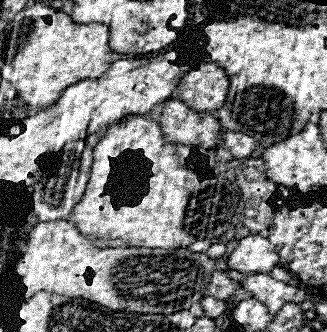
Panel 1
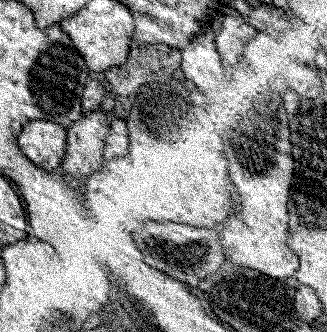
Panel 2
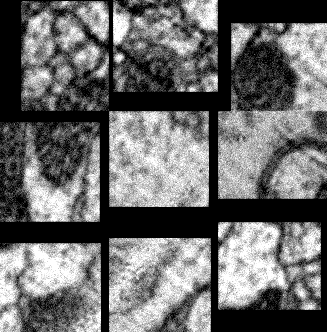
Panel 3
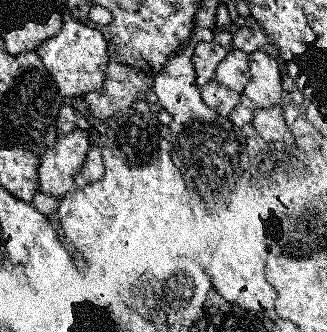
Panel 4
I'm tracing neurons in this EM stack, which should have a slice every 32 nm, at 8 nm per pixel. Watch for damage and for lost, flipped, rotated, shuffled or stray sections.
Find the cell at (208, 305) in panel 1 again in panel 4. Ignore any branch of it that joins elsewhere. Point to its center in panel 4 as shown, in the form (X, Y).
(242, 116)

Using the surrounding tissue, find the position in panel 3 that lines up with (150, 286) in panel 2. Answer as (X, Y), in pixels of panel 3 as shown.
(145, 320)

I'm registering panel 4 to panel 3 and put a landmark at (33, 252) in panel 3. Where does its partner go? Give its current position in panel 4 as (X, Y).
(261, 265)

